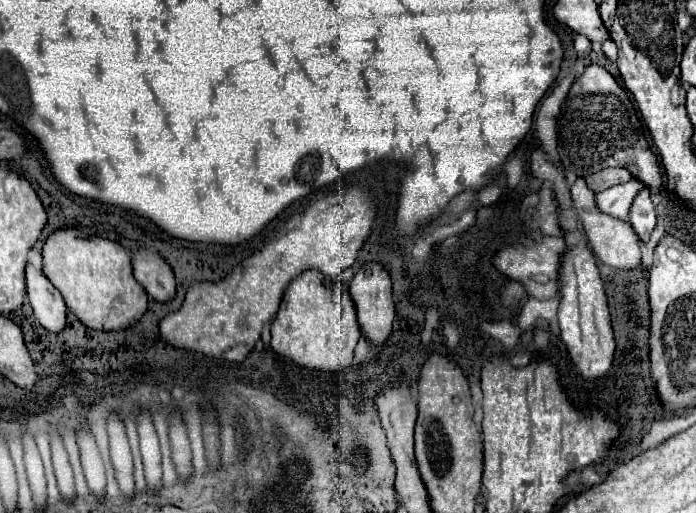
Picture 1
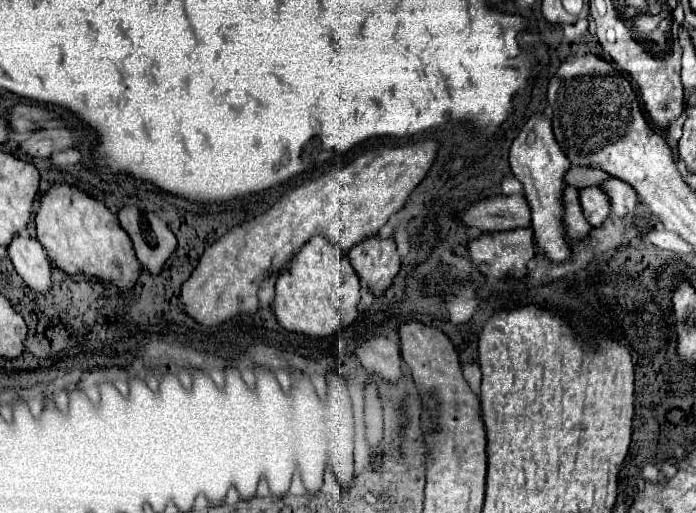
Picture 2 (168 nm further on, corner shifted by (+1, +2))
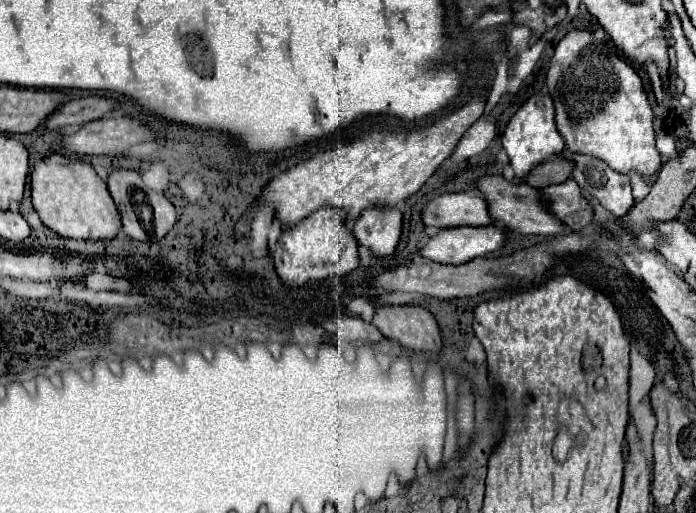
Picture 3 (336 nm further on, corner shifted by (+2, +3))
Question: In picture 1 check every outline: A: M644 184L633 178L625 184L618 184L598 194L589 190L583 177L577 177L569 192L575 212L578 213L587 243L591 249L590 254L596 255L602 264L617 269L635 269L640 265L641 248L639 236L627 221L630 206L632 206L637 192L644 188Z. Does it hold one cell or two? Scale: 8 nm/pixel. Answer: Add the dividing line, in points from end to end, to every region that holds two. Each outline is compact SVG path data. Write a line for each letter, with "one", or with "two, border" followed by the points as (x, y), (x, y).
A: two, border (595, 194), (594, 204), (605, 214), (626, 220)

